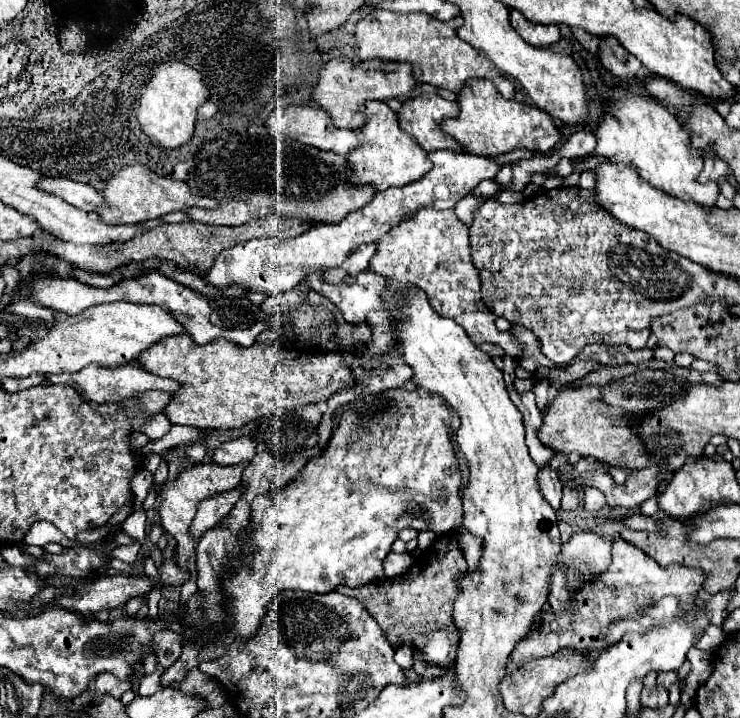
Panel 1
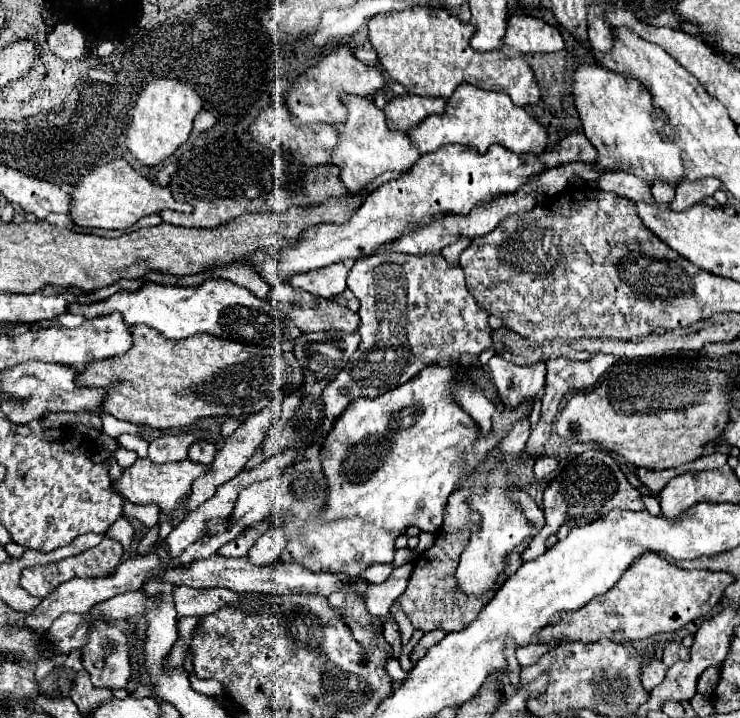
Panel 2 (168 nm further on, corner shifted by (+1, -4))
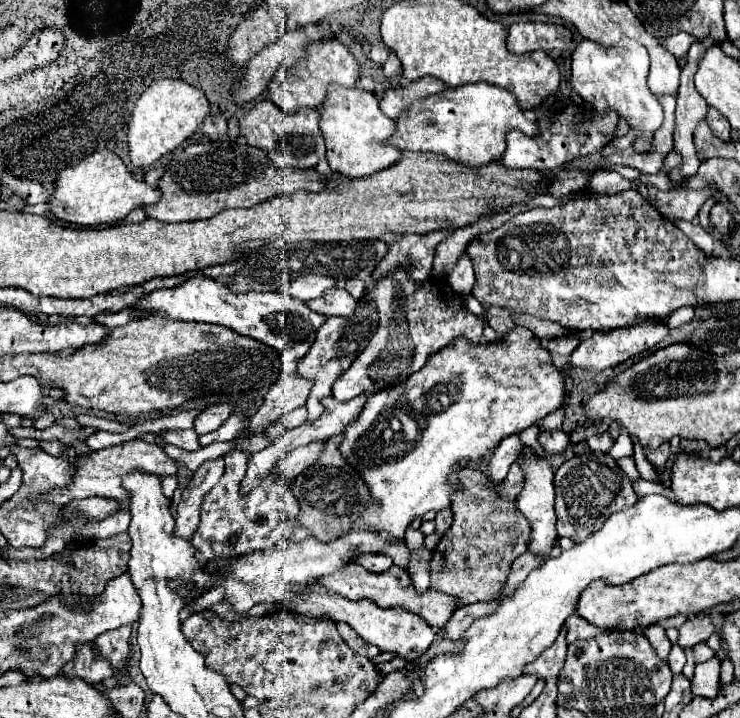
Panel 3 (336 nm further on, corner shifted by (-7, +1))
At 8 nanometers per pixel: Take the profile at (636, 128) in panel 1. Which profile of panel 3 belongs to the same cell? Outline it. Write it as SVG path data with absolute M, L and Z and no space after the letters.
M584 40L572 54L572 88L582 96L594 114L606 116L608 112L616 112L618 118L628 122L630 130L638 130L638 136L632 144L636 152L648 152L652 148L652 134L662 124L662 106L654 96L650 96L650 90L646 86L648 66L650 58L646 48L634 44L634 40L624 40L612 48Z

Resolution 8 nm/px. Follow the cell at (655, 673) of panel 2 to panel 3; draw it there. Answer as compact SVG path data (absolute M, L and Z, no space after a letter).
M654 624L654 626L646 628L646 630L644 630L644 634L646 634L646 638L650 640L652 648L656 650L658 658L660 658L660 660L668 660L668 654L670 654L672 644L670 644L670 640L666 638L664 628L662 628L662 626L658 626L658 624Z

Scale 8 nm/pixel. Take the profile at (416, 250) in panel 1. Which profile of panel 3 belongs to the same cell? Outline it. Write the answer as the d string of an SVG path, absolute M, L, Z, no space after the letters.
M398 266L392 274L382 276L366 296L380 318L380 324L370 338L364 352L352 362L332 386L332 396L338 402L348 402L360 394L374 394L392 388L420 370L430 354L446 348L454 338L468 338L478 344L484 334L484 320L474 316L464 300L456 298L456 292L446 280L416 282L410 272Z

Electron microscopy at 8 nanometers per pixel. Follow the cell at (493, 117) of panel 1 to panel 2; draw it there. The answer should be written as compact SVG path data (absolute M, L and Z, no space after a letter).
M460 85L448 99L444 113L432 113L430 117L426 117L426 121L422 121L422 125L410 129L408 137L410 143L414 143L414 149L418 149L418 153L422 155L432 153L434 149L448 143L458 143L480 153L486 153L490 145L498 143L512 149L514 153L534 155L544 153L548 145L546 129L536 119L532 119L522 107L516 107L506 93L484 91L474 85Z

